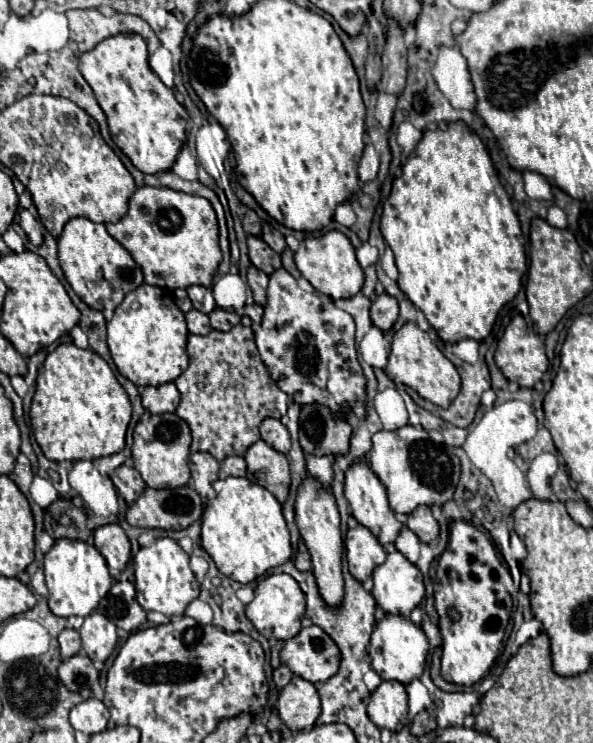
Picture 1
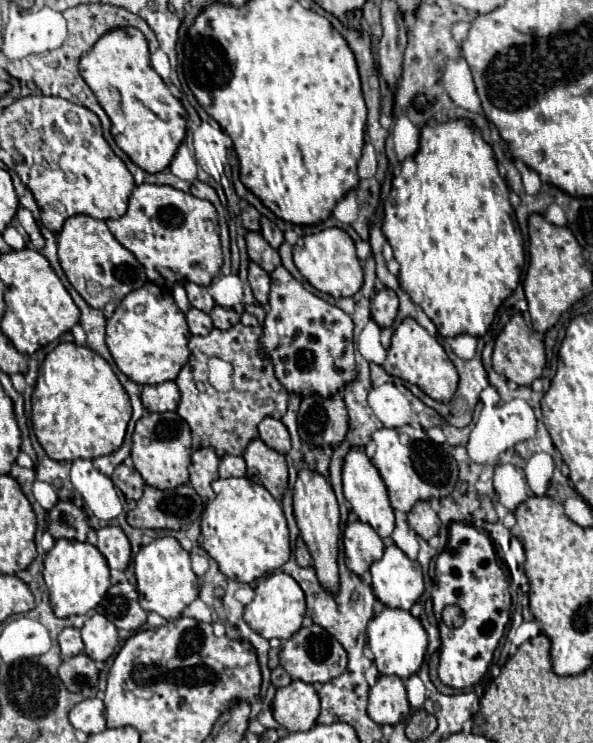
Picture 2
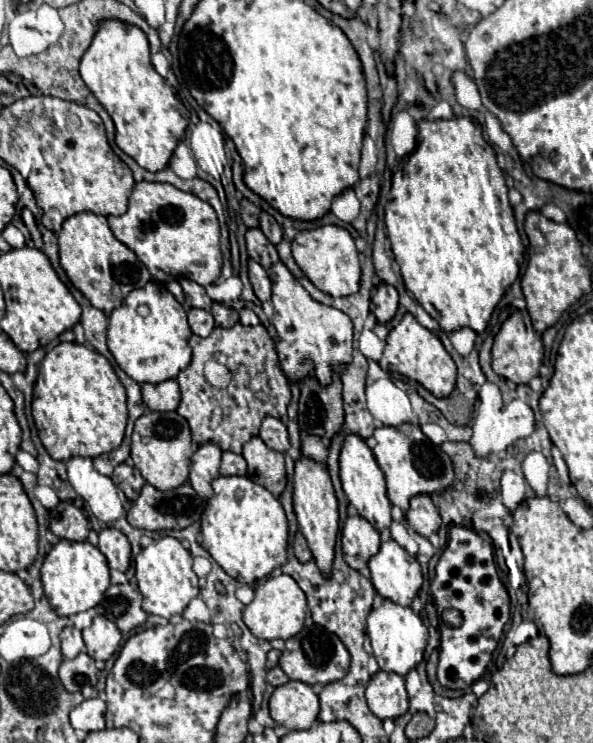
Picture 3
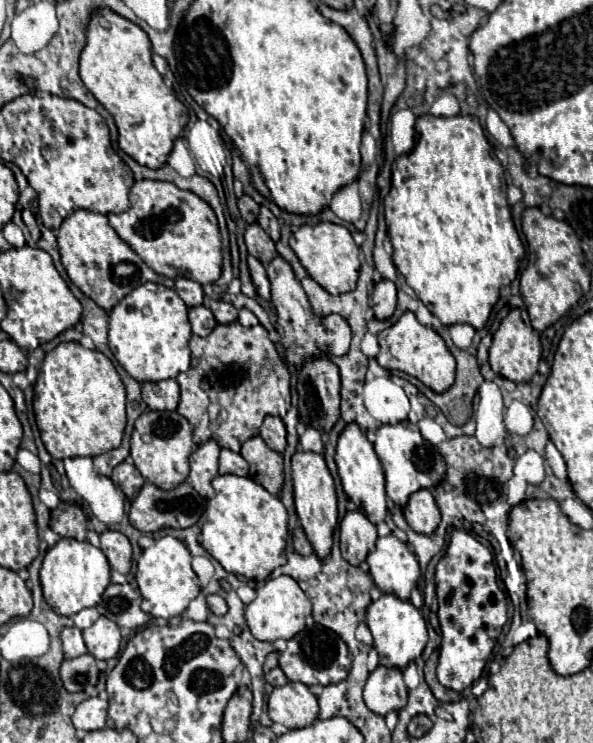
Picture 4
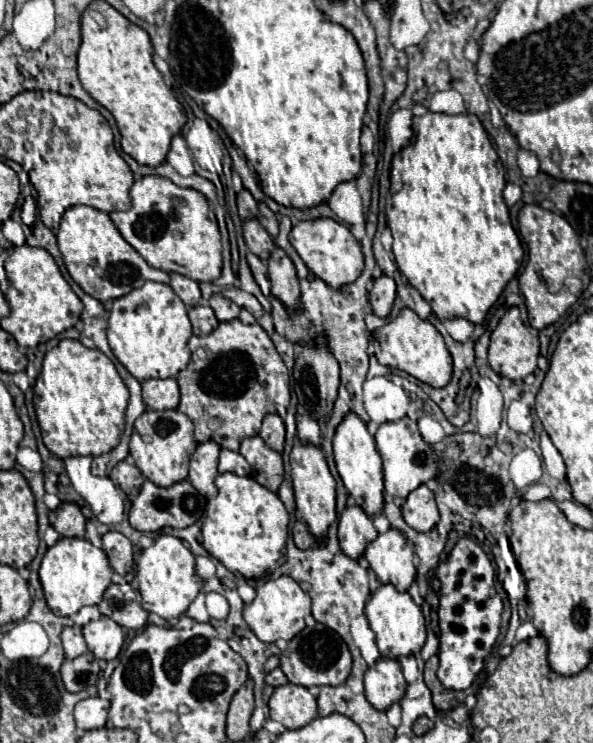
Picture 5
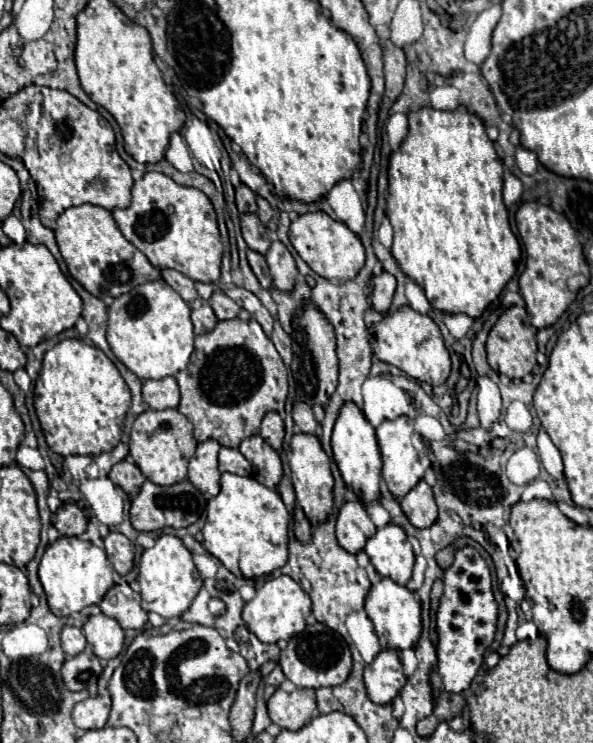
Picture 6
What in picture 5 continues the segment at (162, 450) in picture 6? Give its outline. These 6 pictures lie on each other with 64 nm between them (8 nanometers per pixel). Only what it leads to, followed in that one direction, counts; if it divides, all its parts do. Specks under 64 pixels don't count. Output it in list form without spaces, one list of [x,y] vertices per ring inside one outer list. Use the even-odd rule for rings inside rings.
[[[146,410],[134,422],[134,432],[130,438],[130,456],[150,482],[168,488],[176,482],[186,480],[188,476],[188,462],[192,452],[196,450],[192,432],[194,432],[192,422],[178,410],[162,410],[162,412]]]

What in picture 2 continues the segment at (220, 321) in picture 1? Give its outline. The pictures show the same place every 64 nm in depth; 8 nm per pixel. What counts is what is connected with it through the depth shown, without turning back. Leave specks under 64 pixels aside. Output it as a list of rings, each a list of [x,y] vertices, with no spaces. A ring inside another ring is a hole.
[[[214,306],[214,310],[210,312],[210,318],[212,318],[214,328],[218,328],[218,330],[228,330],[230,326],[240,322],[240,314],[236,314],[234,310],[222,308],[222,306]]]

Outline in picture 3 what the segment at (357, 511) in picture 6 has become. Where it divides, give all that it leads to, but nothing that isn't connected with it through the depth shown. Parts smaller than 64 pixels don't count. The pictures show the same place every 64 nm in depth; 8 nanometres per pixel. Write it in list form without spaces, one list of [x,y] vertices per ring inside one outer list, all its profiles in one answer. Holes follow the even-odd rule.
[[[360,516],[348,518],[342,528],[344,562],[354,570],[362,570],[378,550],[380,550],[378,530]]]

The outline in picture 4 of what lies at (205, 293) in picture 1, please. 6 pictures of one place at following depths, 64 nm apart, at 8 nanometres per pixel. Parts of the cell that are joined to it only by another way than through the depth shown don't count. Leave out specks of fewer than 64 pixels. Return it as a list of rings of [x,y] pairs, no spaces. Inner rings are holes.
[[[178,276],[174,282],[176,282],[178,296],[184,300],[184,304],[188,308],[204,304],[204,290],[202,290],[202,286],[198,282],[194,282],[190,278],[184,278],[184,276]]]

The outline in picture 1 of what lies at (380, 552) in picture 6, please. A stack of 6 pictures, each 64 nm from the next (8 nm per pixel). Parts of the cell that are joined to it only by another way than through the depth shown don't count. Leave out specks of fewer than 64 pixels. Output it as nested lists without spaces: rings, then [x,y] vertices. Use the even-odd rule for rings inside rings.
[[[390,552],[386,562],[372,574],[372,596],[386,614],[410,616],[424,598],[424,582],[420,570],[400,552]]]

